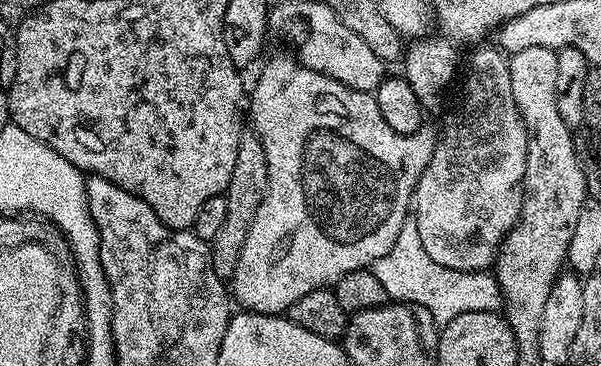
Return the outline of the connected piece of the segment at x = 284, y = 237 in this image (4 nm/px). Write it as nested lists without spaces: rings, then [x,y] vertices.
[[[294,56],[291,57],[275,57],[263,70],[259,73],[259,78],[255,81],[255,86],[250,86],[249,89],[249,125],[250,128],[259,137],[261,147],[265,151],[265,163],[267,164],[267,189],[263,193],[261,199],[261,207],[257,207],[257,215],[253,215],[253,223],[249,227],[249,235],[245,235],[245,247],[241,247],[241,259],[237,259],[237,271],[231,276],[229,282],[230,292],[233,294],[233,301],[236,306],[242,307],[248,313],[278,313],[280,315],[286,314],[287,308],[293,303],[297,303],[297,299],[301,299],[301,295],[309,295],[309,291],[317,291],[318,289],[325,289],[333,287],[345,275],[349,275],[349,271],[357,271],[358,269],[366,269],[374,266],[377,259],[381,259],[381,255],[385,255],[385,251],[389,251],[389,247],[393,247],[393,239],[397,239],[397,231],[401,231],[401,223],[409,216],[409,210],[413,205],[413,198],[415,195],[415,188],[421,179],[421,175],[425,171],[425,167],[429,167],[429,159],[433,159],[433,151],[435,150],[435,142],[437,140],[437,133],[424,127],[417,130],[415,133],[398,133],[393,131],[393,127],[389,127],[389,123],[385,123],[384,117],[381,115],[381,107],[377,107],[374,96],[370,93],[362,93],[356,89],[345,87],[337,79],[333,79],[324,73],[313,71],[309,67],[305,67]]]

